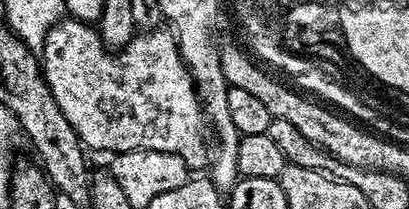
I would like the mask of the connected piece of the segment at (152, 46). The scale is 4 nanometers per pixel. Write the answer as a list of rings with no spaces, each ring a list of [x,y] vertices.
[[[65,17],[54,24],[53,28],[47,33],[45,44],[39,50],[39,62],[45,77],[45,83],[55,97],[55,105],[59,105],[59,109],[63,109],[63,117],[67,117],[67,121],[71,121],[71,129],[75,129],[75,133],[80,137],[82,144],[90,152],[105,153],[105,119],[207,119],[201,97],[197,94],[193,82],[193,75],[189,72],[188,65],[183,61],[181,51],[177,48],[177,37],[172,30],[158,29],[148,33],[137,33],[129,44],[114,53],[101,43],[101,34],[96,26],[81,23],[72,17]]]

